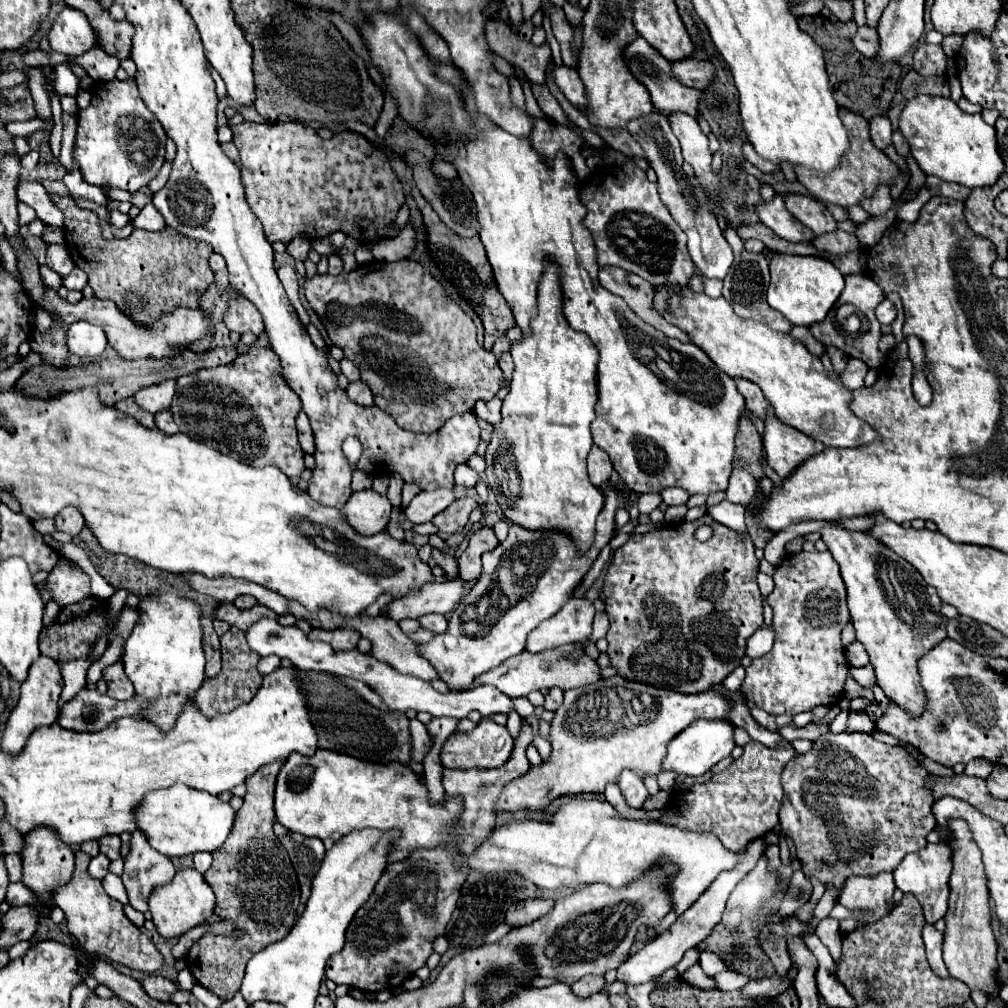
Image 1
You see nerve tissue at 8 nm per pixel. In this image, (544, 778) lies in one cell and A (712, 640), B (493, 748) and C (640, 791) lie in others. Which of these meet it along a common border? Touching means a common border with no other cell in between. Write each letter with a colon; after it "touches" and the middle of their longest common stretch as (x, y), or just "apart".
A: touches (678, 691)
B: apart
C: touches (631, 771)

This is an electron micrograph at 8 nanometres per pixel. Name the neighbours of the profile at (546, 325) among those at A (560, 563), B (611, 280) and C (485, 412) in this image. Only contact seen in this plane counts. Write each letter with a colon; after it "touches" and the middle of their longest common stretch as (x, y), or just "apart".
A: touches (566, 532)
B: apart
C: touches (501, 413)

